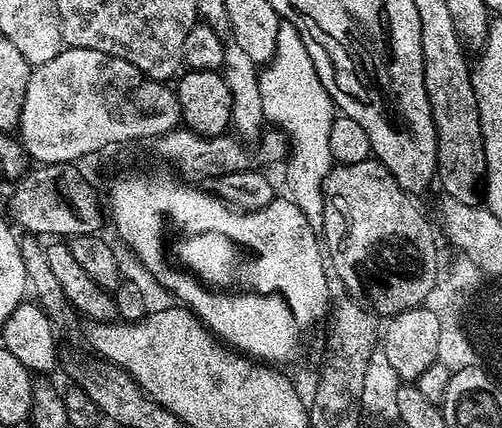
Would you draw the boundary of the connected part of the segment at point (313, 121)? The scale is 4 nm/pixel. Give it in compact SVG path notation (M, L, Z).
M322 80L268 82L268 90L264 90L262 97L262 112L273 127L284 131L290 143L291 154L283 167L284 182L288 185L287 197L312 227L323 227L324 181L334 165L330 152L330 130L338 115L332 98L326 88L322 88Z

